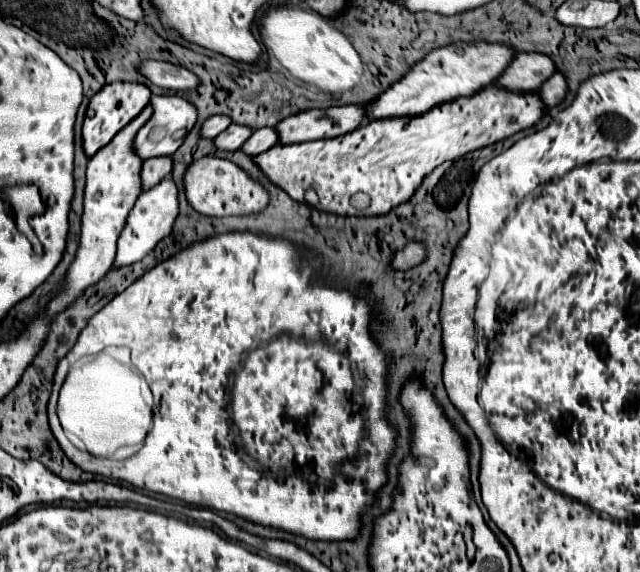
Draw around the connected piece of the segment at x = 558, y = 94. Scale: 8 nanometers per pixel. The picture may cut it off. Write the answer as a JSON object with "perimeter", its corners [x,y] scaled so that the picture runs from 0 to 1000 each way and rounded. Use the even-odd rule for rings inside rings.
{"perimeter":[[[867,128],[867,135],[861,135],[845,156],[842,163],[852,170],[852,180],[858,180],[858,187],[867,187],[873,180],[883,177],[886,170],[886,159],[889,159],[889,142],[886,135],[880,135],[880,128]]]}

